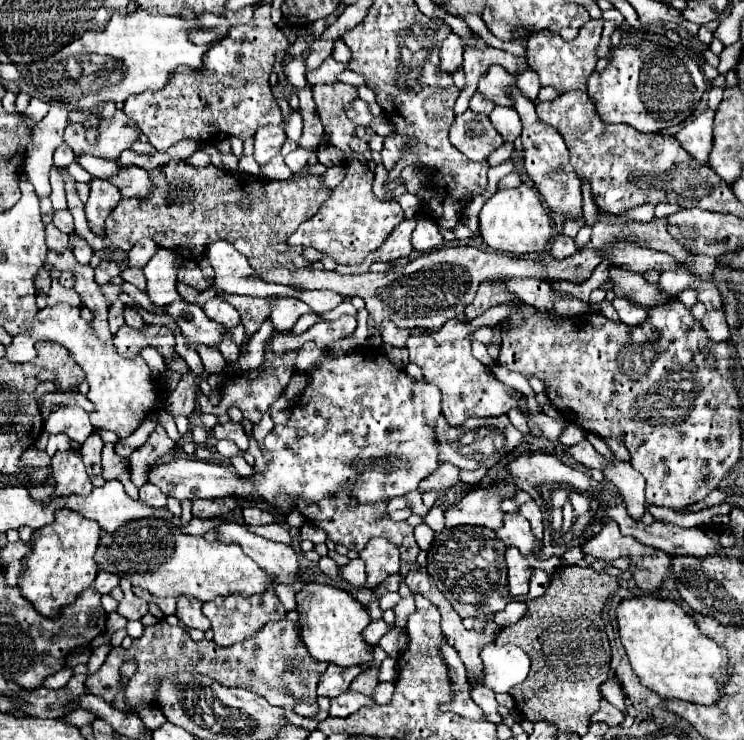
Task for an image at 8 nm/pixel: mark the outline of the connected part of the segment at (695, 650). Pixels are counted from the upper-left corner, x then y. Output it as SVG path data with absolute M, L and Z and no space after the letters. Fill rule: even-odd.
M650 594L622 600L616 608L620 642L640 682L662 698L714 704L726 680L726 648L704 636L694 620L674 602Z

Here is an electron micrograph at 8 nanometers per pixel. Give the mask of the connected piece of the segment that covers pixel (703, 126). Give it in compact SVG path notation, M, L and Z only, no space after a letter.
M704 110L694 120L688 120L676 134L676 140L682 144L682 148L690 156L694 156L694 160L698 160L700 164L706 164L710 156L712 122L714 122L714 112Z

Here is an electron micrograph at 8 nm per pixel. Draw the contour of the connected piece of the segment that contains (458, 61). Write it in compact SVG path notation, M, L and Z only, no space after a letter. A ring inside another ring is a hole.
M450 32L440 48L440 68L444 72L452 74L454 70L458 70L462 66L462 54L464 54L464 44L462 44L460 36Z

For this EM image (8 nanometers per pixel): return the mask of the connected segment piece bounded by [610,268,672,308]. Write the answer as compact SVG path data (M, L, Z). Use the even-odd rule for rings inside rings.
M612 268L610 280L614 282L612 290L616 292L616 296L624 296L630 302L636 302L644 308L654 308L658 304L666 304L668 300L672 300L672 296L662 294L654 284L646 282L642 274L636 274L632 270Z

